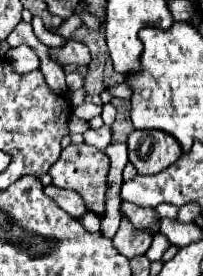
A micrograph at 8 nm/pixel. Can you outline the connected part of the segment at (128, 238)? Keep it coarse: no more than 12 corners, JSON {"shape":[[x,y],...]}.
{"shape":[[122,219],[112,241],[126,259],[144,255],[150,233],[134,229]]}

